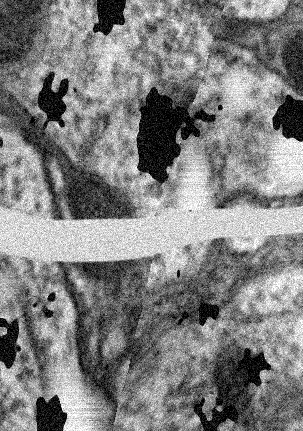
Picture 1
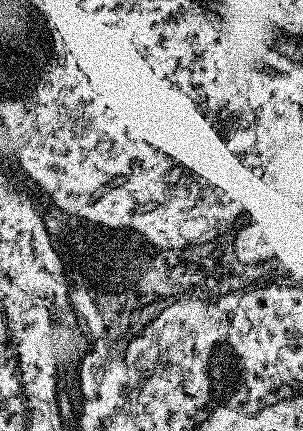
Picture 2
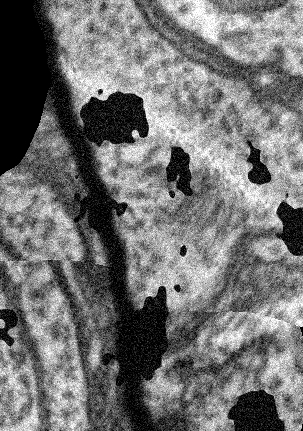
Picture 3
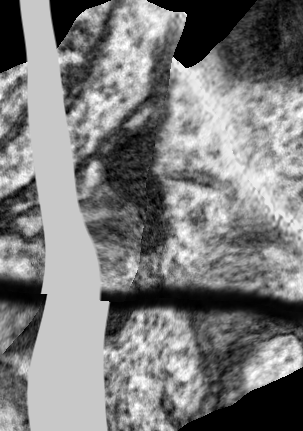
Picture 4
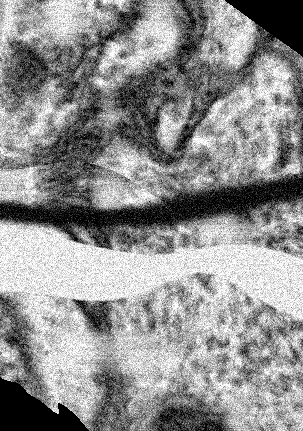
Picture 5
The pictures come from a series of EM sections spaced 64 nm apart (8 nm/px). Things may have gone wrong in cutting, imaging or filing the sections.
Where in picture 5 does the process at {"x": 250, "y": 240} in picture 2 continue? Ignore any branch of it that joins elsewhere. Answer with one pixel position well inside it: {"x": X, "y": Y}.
{"x": 169, "y": 127}

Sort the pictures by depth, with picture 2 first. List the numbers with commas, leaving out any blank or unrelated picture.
2, 4, 1, 5, 3

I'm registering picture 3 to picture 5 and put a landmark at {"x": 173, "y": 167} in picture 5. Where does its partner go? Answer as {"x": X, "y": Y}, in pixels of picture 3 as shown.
{"x": 241, "y": 229}

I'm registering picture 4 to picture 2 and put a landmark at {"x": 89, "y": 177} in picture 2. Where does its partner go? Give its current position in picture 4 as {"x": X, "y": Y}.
{"x": 203, "y": 156}

